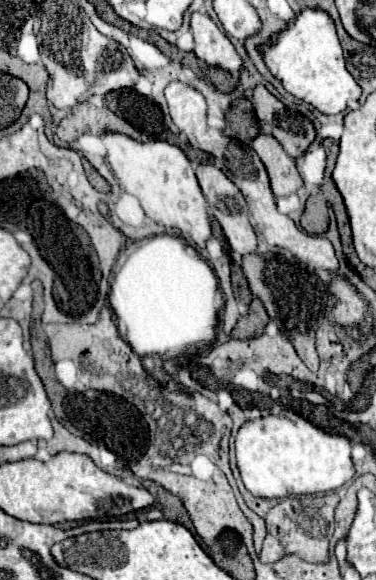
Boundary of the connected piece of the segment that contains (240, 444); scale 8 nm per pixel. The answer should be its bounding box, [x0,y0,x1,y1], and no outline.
[236,411,356,499]

